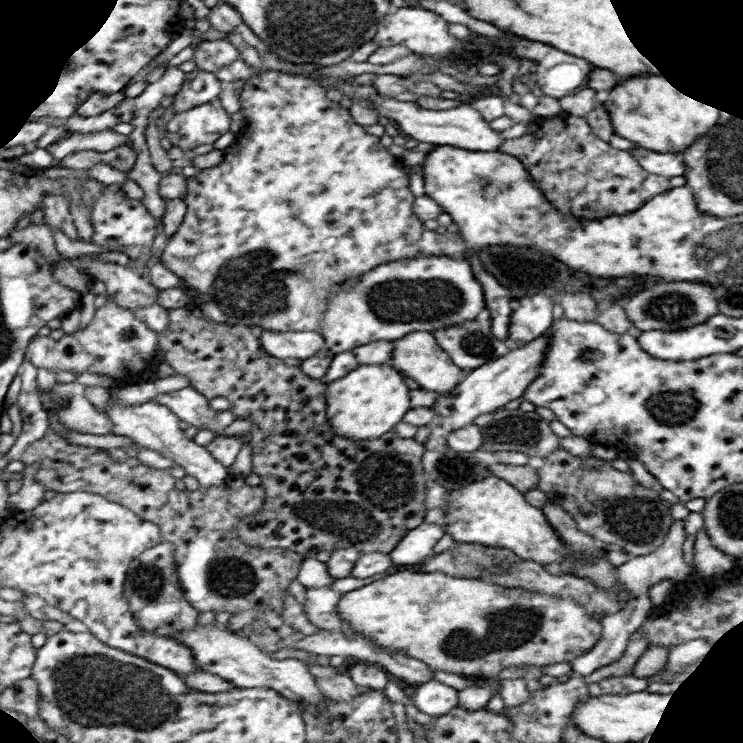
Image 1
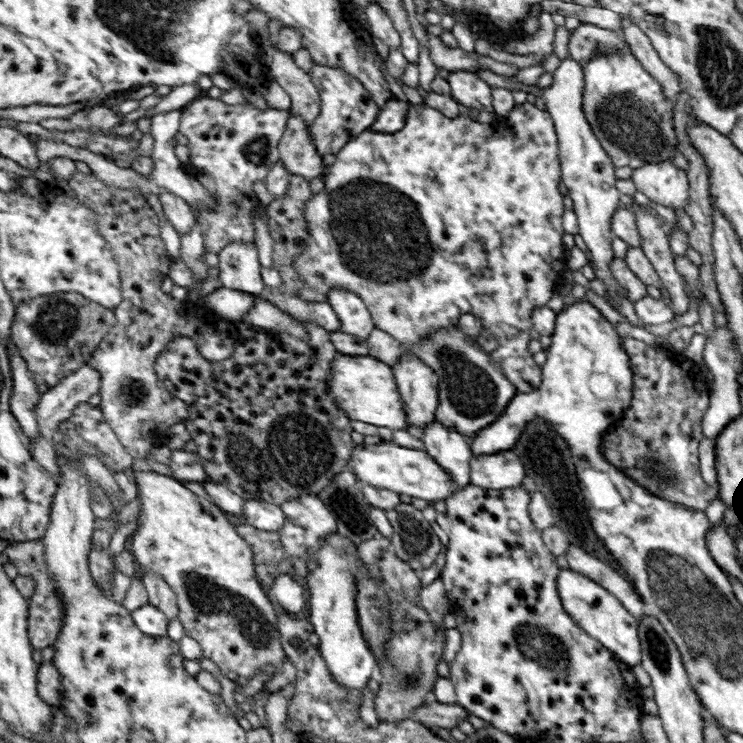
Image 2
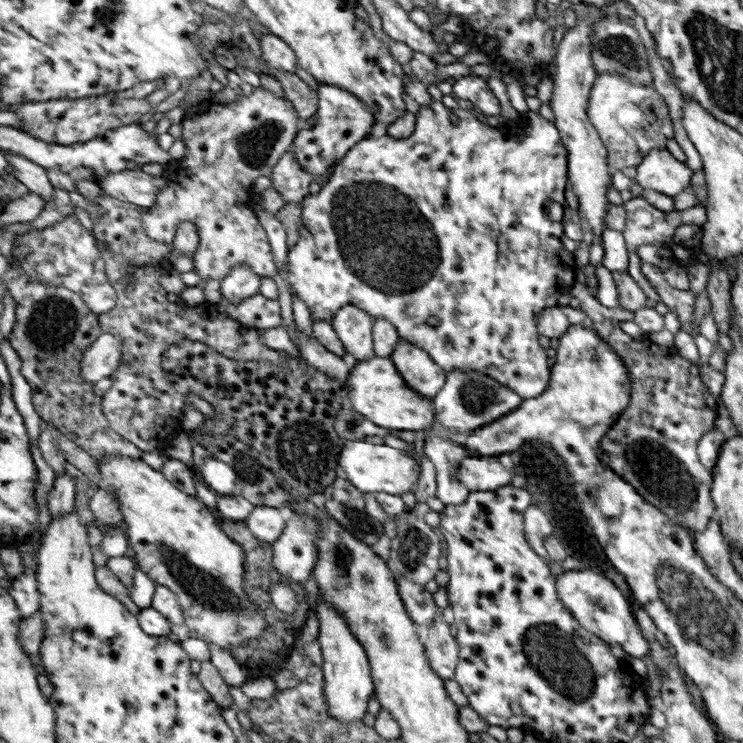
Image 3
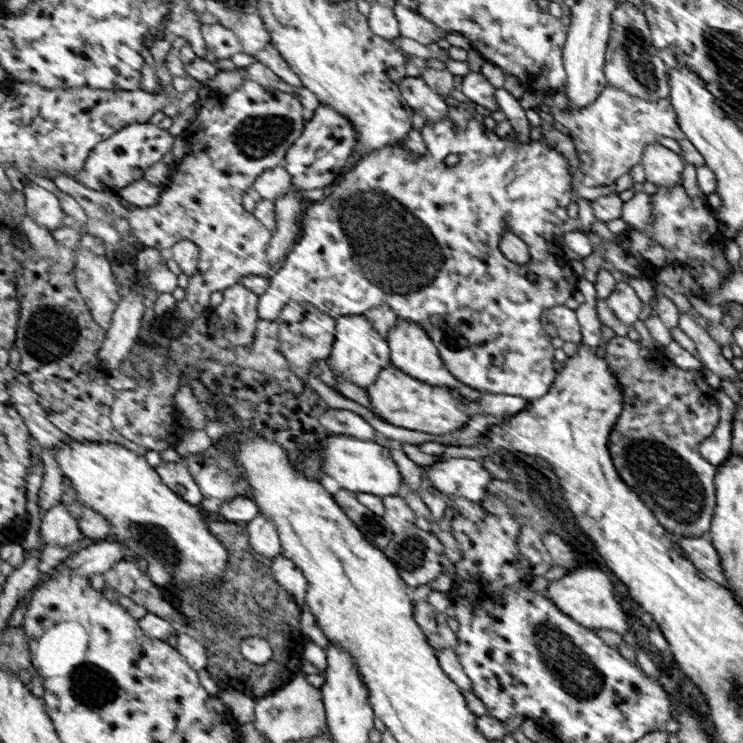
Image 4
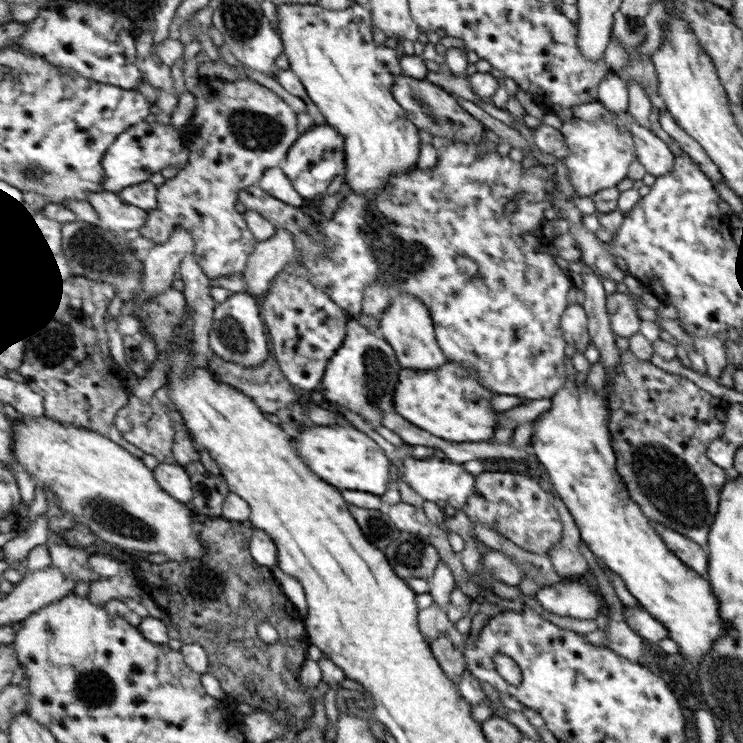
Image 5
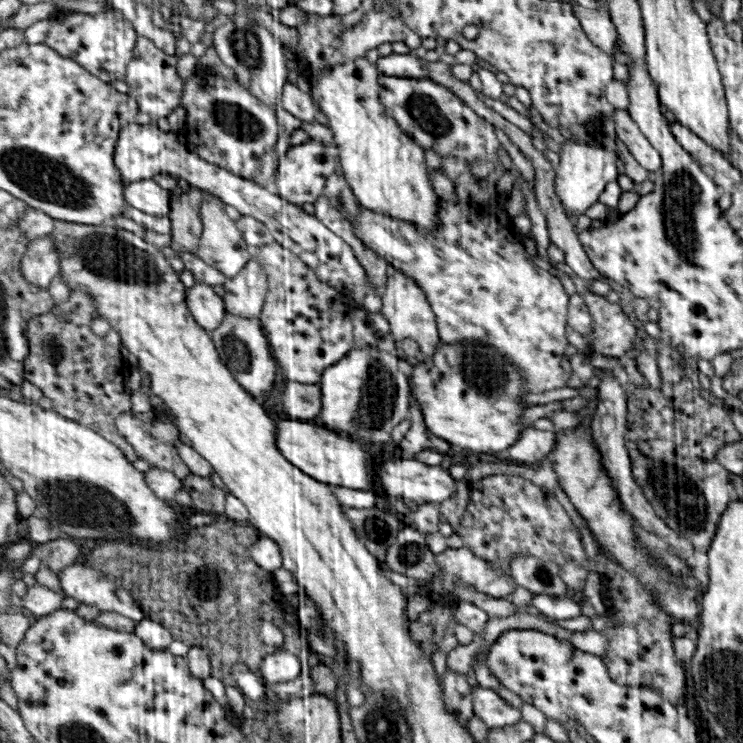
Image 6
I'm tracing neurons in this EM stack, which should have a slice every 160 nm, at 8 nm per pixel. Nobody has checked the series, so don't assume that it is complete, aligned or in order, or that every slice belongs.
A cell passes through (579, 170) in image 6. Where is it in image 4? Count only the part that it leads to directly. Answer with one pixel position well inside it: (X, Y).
(611, 136)

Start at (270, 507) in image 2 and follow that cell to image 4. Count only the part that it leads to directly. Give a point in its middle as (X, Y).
(264, 535)

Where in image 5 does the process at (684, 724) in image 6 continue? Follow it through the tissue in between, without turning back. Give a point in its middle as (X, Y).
(614, 710)

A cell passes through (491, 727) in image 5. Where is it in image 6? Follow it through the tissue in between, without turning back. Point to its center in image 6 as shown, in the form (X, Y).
(504, 742)

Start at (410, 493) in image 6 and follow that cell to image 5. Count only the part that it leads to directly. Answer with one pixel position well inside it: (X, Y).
(435, 481)

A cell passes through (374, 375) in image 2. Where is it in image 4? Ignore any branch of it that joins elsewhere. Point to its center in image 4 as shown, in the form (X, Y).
(404, 401)

